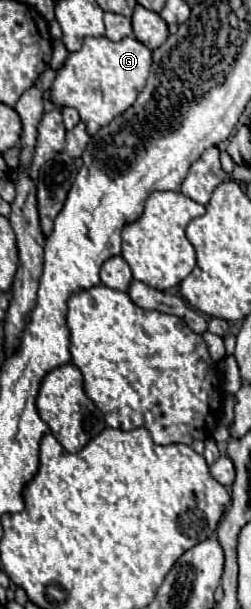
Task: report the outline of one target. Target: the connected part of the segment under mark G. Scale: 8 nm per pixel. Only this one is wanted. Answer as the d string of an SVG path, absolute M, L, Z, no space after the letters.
M86 37L82 49L70 53L64 67L56 71L50 99L60 107L78 109L80 119L88 127L88 133L94 135L98 129L102 129L102 125L108 125L136 101L138 93L146 85L150 65L150 49L144 47L136 37L124 37L116 43L108 37Z

